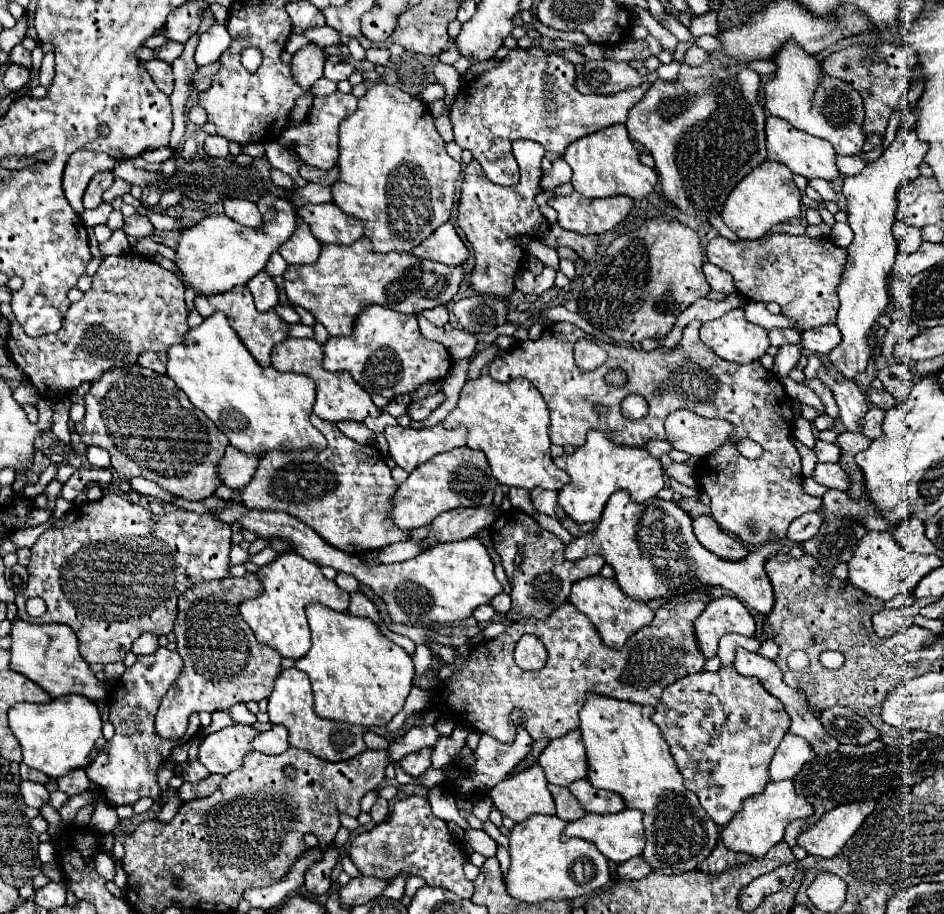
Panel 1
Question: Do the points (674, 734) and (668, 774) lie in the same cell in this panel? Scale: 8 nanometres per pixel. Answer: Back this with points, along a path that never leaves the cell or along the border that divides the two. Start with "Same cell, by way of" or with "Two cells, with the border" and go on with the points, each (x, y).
Two cells, with the border (651, 720), (659, 727), (662, 737), (669, 745), (671, 756), (679, 772), (683, 775), (685, 788), (691, 791)

